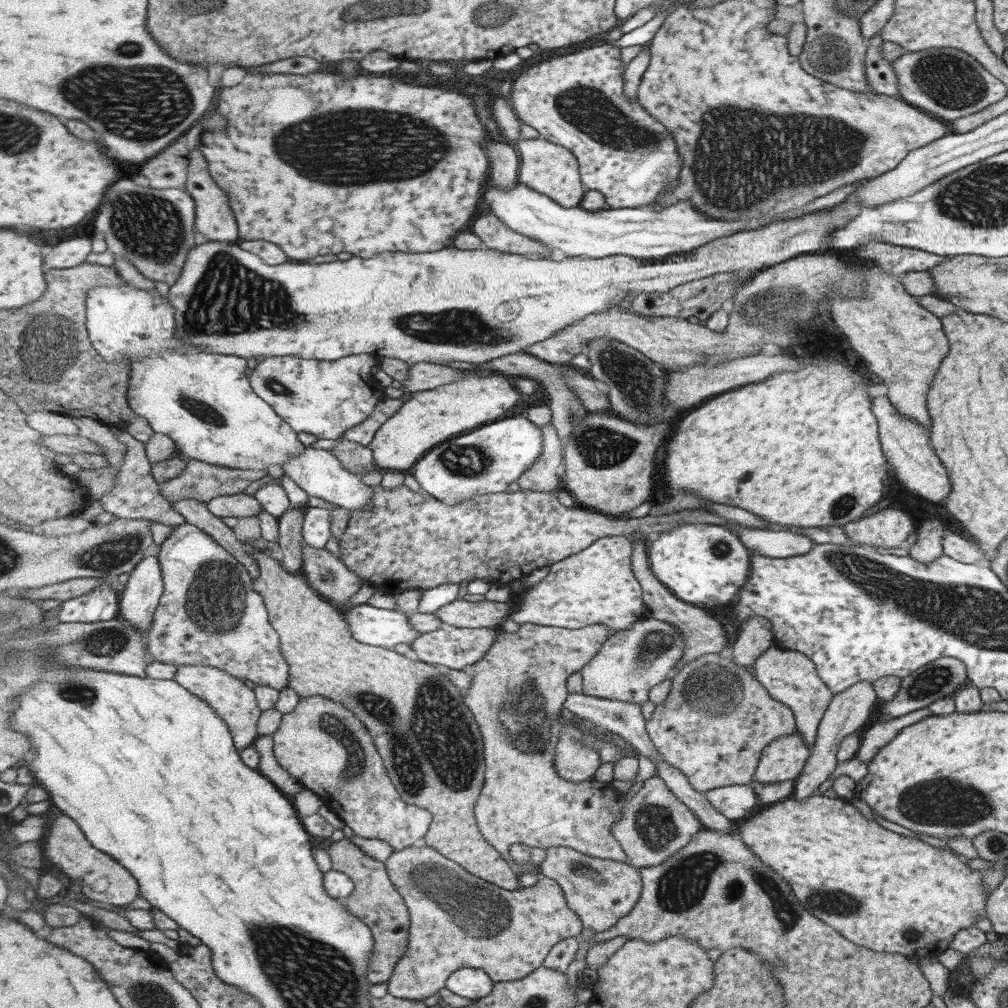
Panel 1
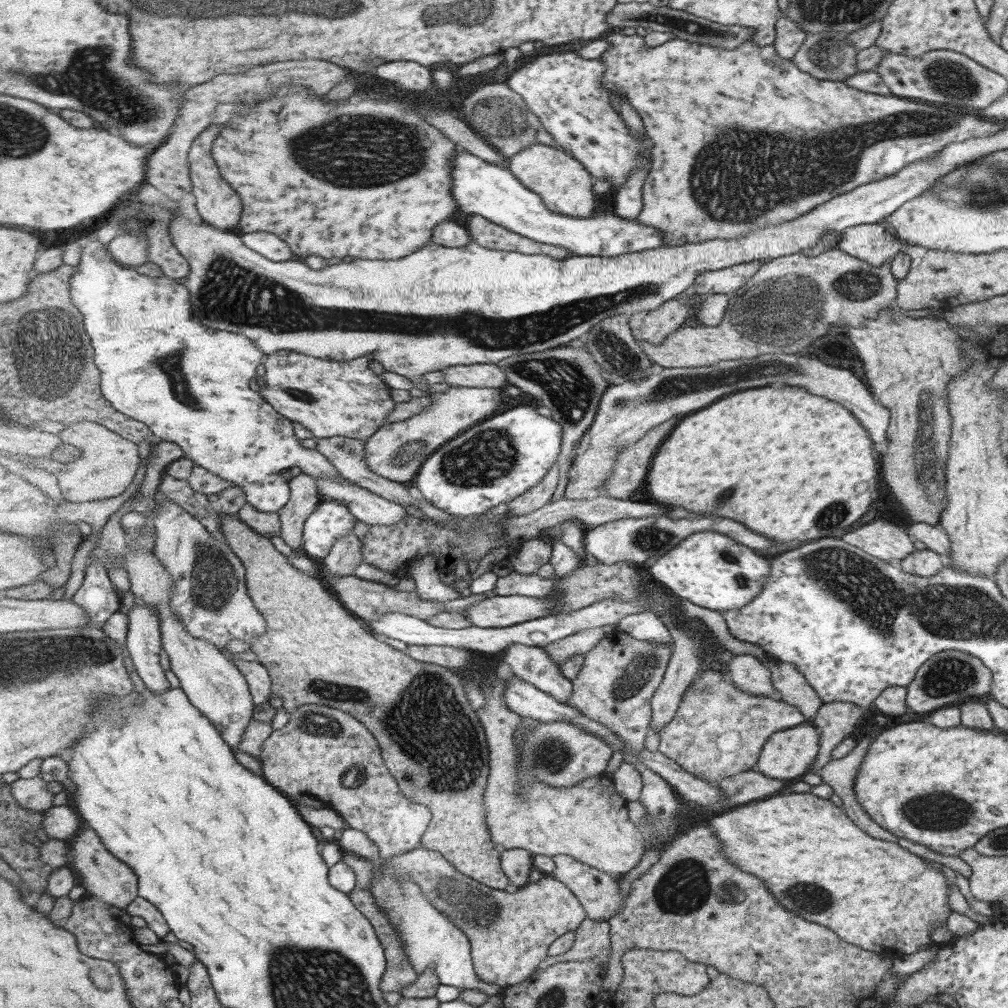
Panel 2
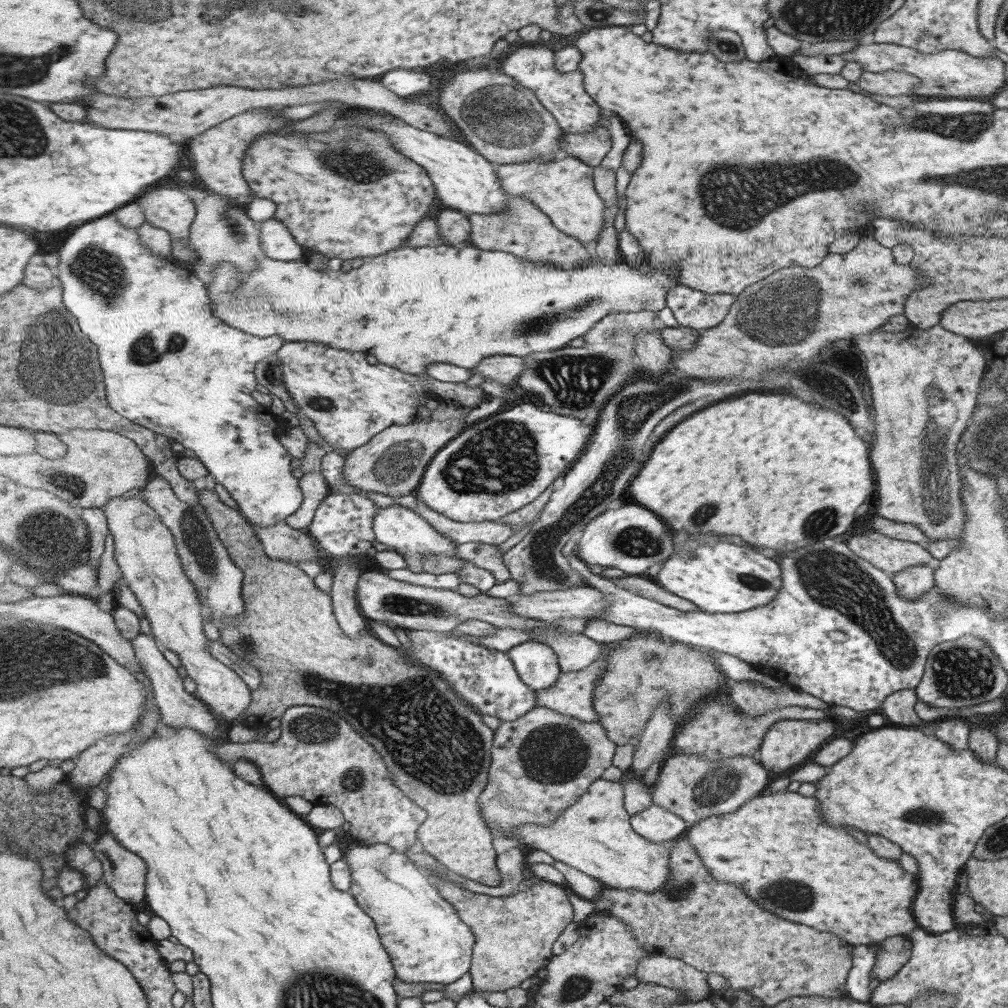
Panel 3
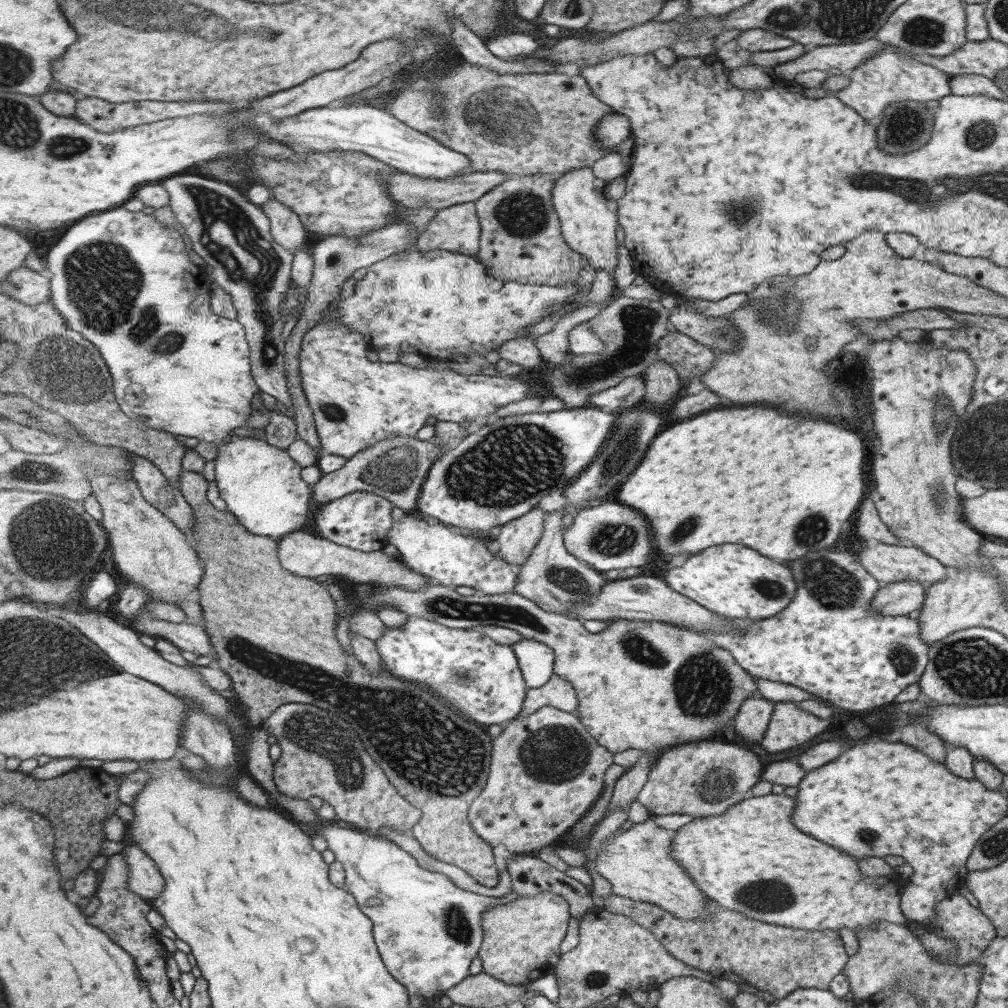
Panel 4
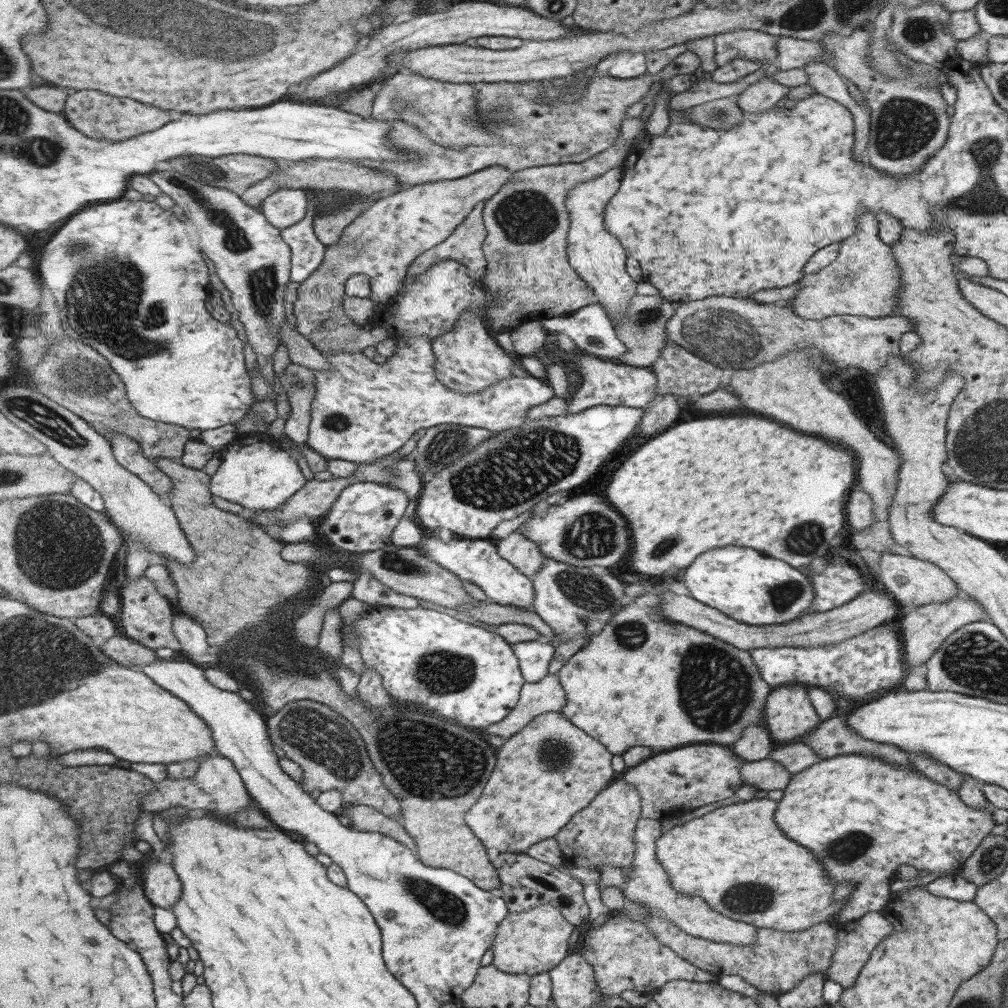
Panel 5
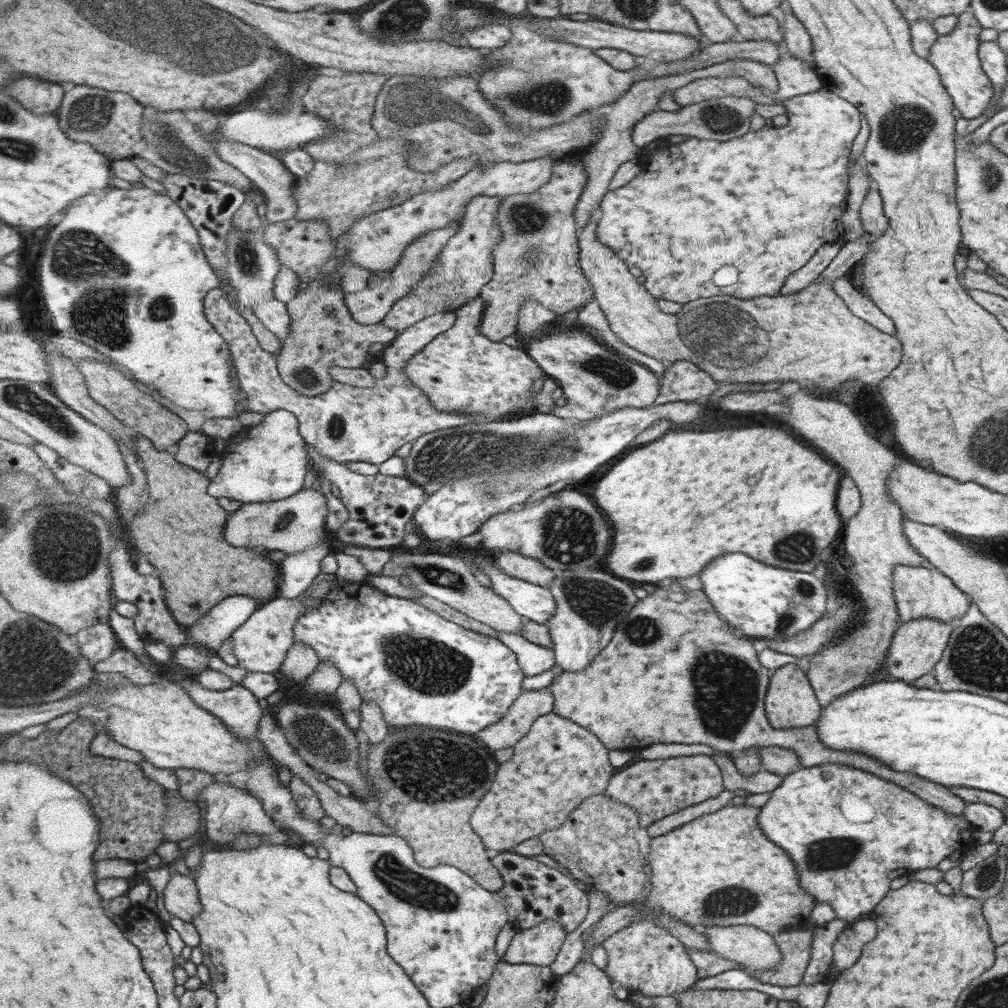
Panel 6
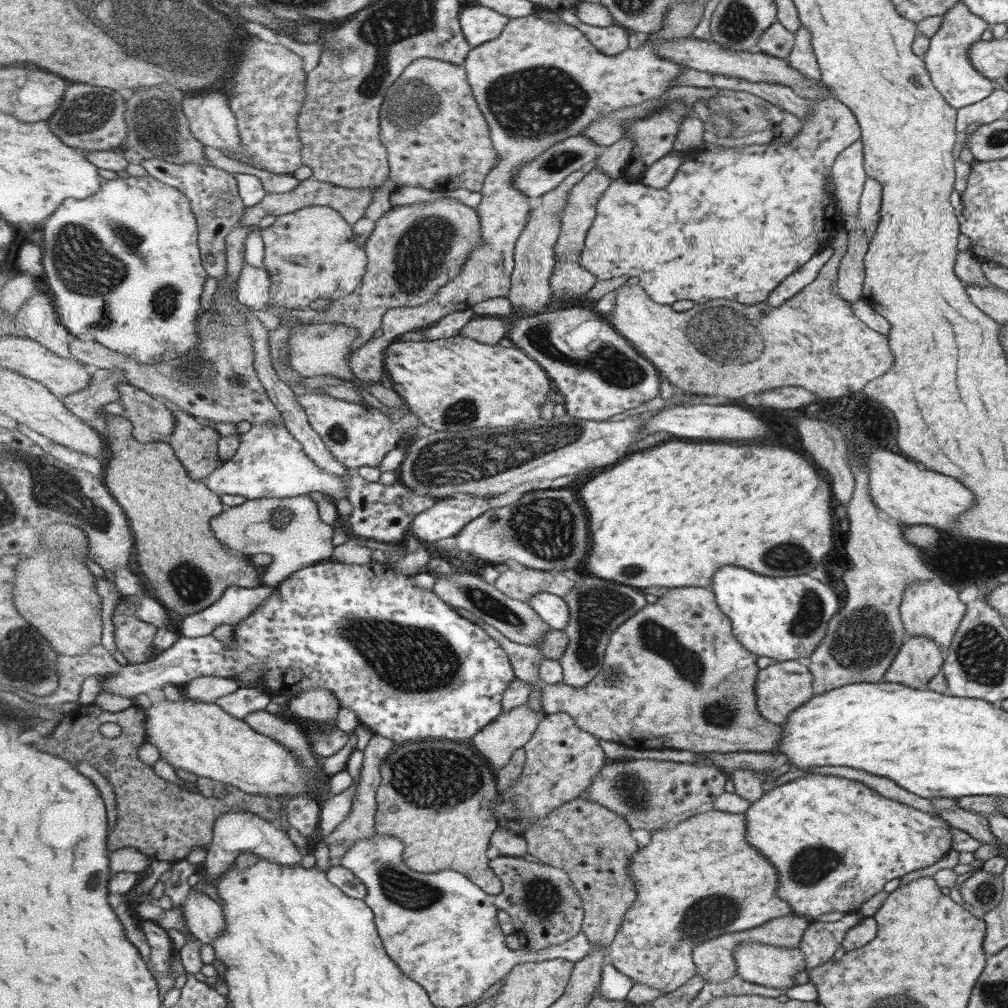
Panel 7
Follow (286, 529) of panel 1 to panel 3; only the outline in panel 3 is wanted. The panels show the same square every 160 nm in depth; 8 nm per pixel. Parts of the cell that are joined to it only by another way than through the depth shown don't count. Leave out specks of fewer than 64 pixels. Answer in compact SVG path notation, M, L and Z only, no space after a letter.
M308 440L308 443L301 459L303 464L299 468L302 473L299 486L304 492L303 505L295 515L286 519L293 528L299 530L309 528L323 500L331 494L331 486L321 470L322 459L326 456L326 452L311 440Z

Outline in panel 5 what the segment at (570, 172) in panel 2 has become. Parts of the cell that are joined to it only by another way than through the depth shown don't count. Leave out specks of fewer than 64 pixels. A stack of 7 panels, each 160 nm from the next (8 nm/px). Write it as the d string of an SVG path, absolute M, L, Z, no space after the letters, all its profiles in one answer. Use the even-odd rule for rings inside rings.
M322 159L312 162L286 163L281 171L276 171L270 176L248 188L243 194L242 199L245 204L253 208L261 209L262 204L268 196L271 196L276 187L306 190L343 190L354 194L370 195L381 193L382 196L389 196L397 191L408 189L411 186L400 186L400 182L395 174L380 172L376 168L369 168L361 161L347 161L341 159ZM615 167L599 178L578 184L572 188L567 197L572 222L567 237L570 265L594 289L596 302L606 308L614 324L626 316L632 300L637 295L637 282L633 280L633 276L627 272L625 266L628 252L622 242L615 235L611 235L609 228L606 228L606 208L610 200L618 194L626 175L624 167Z

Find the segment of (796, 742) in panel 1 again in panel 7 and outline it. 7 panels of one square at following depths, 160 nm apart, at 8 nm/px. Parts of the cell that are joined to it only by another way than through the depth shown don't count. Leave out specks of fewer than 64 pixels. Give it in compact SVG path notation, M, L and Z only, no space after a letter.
M796 660L772 662L762 669L763 672L759 672L759 712L767 716L767 721L781 726L787 722L793 710L815 694L811 686L812 676L808 668Z

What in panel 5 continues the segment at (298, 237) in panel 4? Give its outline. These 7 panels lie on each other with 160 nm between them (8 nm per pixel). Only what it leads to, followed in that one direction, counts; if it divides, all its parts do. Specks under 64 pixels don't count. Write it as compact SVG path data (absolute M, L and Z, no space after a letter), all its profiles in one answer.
M276 187L275 192L262 204L261 211L279 230L289 228L305 218L309 193L306 189Z

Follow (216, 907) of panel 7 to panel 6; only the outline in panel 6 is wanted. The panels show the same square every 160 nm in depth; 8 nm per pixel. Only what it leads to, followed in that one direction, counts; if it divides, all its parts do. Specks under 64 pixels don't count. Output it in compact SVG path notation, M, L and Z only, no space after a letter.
M170 872L163 890L163 903L171 917L189 923L193 923L204 909L195 878L174 872Z

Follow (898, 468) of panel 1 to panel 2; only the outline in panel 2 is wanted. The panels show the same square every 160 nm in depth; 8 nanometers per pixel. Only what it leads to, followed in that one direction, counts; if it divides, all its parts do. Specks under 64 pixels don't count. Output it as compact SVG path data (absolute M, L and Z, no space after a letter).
M785 354L759 355L749 360L727 360L713 366L697 368L663 369L661 373L649 375L639 382L626 382L620 385L611 384L600 402L596 419L587 432L586 439L575 457L574 469L579 478L566 484L564 496L577 501L586 500L587 496L597 496L611 477L617 457L623 453L627 445L641 441L650 430L663 424L677 414L689 414L711 406L715 400L731 395L737 390L755 388L755 386L771 386L771 384L787 384L801 386L811 394L829 398L839 402L865 428L872 444L885 446L887 442L886 428L889 413L872 396L868 387L857 379L848 369L840 366L827 366L819 360L807 360Z

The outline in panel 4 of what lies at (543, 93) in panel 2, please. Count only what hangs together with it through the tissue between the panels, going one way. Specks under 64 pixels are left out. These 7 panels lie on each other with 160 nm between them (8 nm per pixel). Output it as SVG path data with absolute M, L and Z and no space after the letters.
M524 31L519 34L501 34L499 36L491 37L485 40L489 50L499 58L505 61L521 60L527 58L540 47L537 39L533 36L527 36Z

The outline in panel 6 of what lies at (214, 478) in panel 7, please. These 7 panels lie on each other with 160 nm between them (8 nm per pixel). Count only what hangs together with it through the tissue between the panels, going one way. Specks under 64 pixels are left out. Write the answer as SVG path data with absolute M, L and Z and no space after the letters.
M289 408L266 413L263 422L256 427L244 428L236 433L227 444L225 458L217 475L212 478L208 491L215 498L232 498L243 503L263 503L286 499L303 490L307 480L310 457L306 442L300 433L297 415Z

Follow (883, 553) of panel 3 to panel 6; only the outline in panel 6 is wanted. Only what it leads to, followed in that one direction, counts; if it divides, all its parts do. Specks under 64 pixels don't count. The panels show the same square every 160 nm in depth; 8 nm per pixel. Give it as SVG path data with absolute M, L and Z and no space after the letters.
M896 564L891 570L892 595L896 604L899 621L930 617L941 622L958 619L967 610L970 601L967 595L957 589L941 572L921 566Z

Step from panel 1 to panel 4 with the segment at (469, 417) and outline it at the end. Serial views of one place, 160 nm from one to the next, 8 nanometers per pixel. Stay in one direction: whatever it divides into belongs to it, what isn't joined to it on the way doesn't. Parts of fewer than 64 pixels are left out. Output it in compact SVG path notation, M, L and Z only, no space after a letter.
M395 437L378 442L348 459L347 465L335 473L322 474L313 486L312 496L319 506L325 506L352 492L367 491L387 497L395 507L403 512L418 507L423 485L434 467L441 446L433 441L421 441L415 437Z

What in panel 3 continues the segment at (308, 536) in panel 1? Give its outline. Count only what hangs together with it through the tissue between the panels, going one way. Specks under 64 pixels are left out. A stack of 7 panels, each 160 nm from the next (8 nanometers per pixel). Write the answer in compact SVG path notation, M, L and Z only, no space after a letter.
M331 493L317 510L307 532L317 541L320 551L330 557L373 553L373 542L377 541L374 531L375 516L379 506L371 497L361 493Z

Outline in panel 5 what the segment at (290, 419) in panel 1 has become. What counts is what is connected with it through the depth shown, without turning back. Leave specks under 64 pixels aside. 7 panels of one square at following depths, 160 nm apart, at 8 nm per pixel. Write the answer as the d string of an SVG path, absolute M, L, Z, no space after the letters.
M415 335L397 340L396 352L389 362L375 364L361 352L323 352L329 359L330 370L314 370L318 391L312 404L310 439L308 447L326 460L349 460L367 464L377 463L385 456L397 454L411 441L419 430L430 429L444 424L458 424L476 429L509 430L526 421L527 412L533 406L549 402L556 392L551 384L544 384L538 377L512 376L495 383L483 392L457 392L450 385L443 384L437 375L437 356L427 335Z

